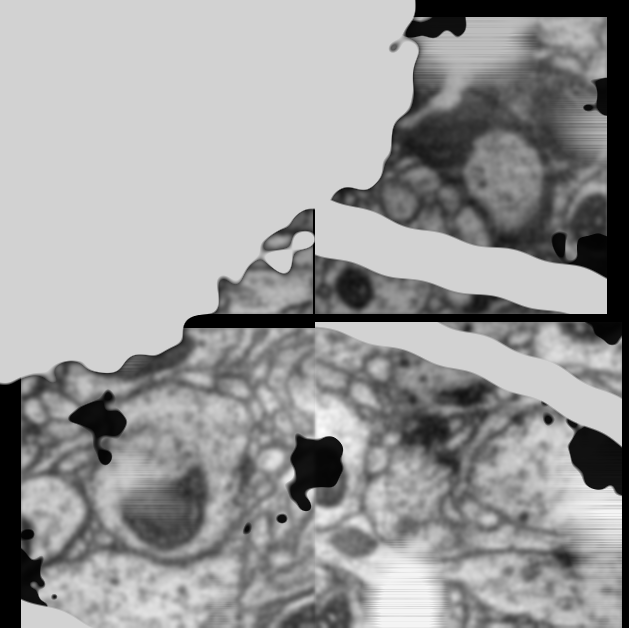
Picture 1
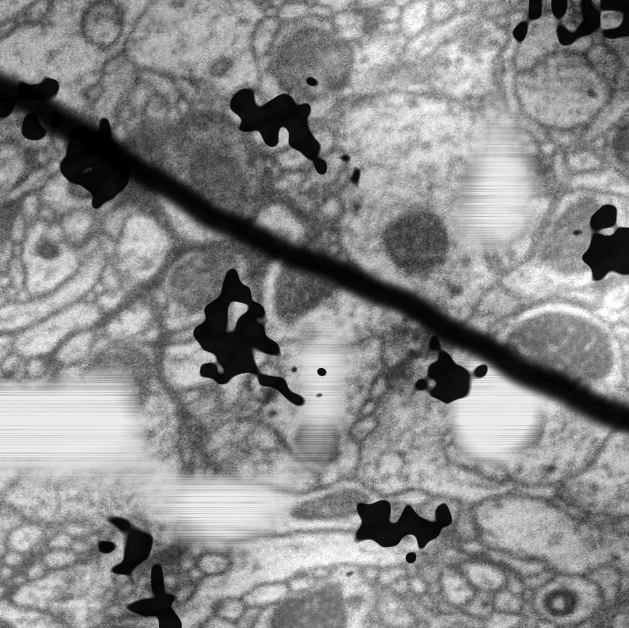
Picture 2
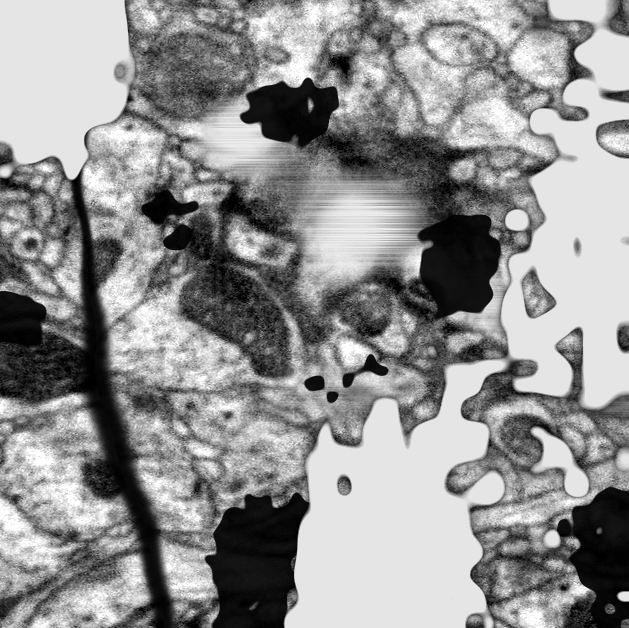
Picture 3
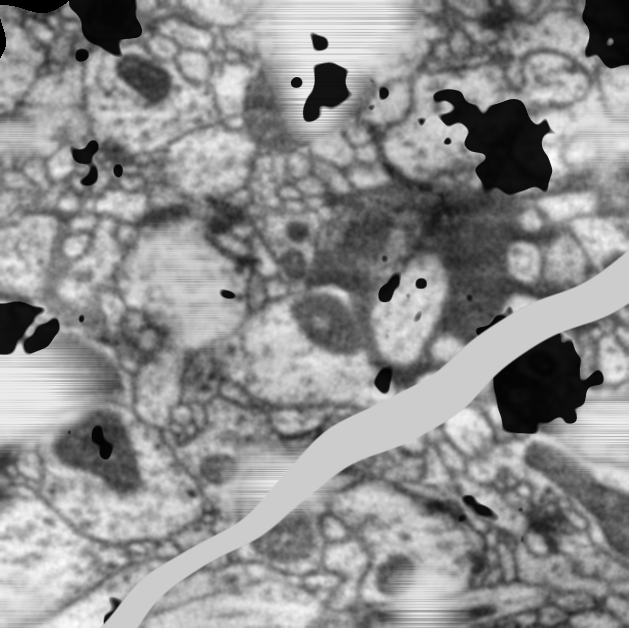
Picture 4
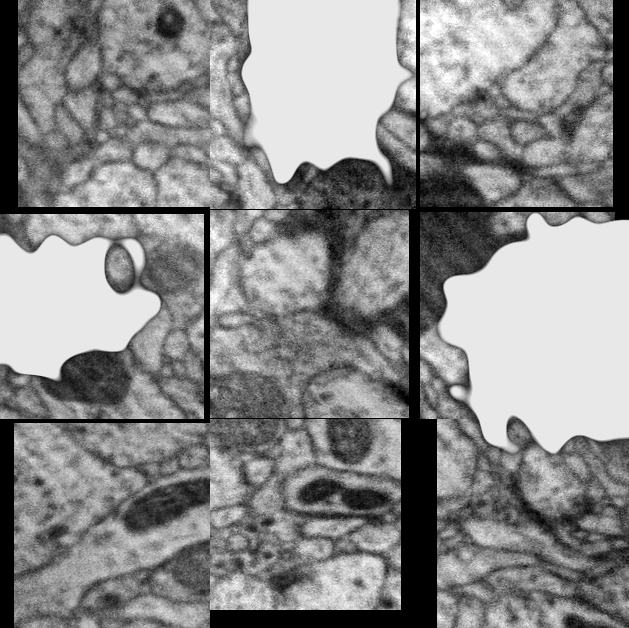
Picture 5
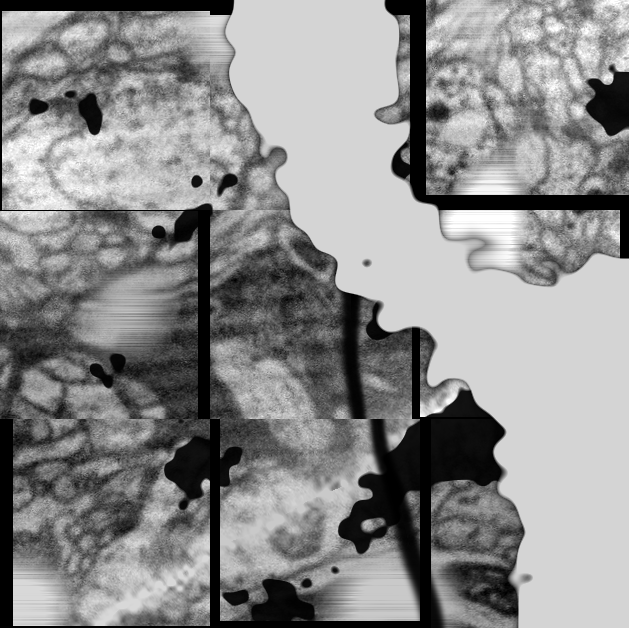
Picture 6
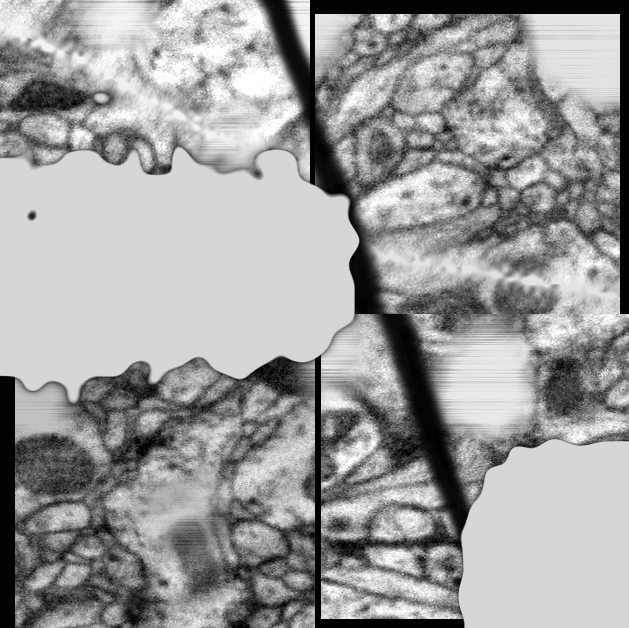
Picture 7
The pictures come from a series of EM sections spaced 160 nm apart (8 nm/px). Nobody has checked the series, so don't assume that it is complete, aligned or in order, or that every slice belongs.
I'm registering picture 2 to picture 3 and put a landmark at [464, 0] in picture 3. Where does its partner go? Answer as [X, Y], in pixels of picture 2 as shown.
[31, 44]

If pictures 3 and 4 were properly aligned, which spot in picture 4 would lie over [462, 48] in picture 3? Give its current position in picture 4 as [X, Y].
[559, 83]

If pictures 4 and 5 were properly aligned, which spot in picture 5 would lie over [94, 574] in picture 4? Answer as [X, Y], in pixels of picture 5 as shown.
[103, 502]

